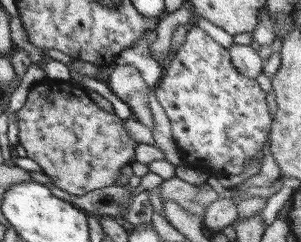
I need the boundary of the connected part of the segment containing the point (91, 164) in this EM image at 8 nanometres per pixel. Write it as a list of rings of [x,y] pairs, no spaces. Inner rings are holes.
[[[44,80],[37,84],[34,84],[27,94],[26,102],[17,112],[18,115],[18,127],[19,127],[19,144],[23,146],[27,152],[27,156],[32,161],[38,163],[42,172],[48,175],[52,185],[56,185],[58,188],[64,190],[68,194],[74,196],[84,196],[92,190],[98,190],[99,188],[106,188],[107,186],[115,185],[116,179],[120,176],[120,171],[124,166],[131,165],[134,161],[134,150],[138,146],[139,142],[132,138],[132,135],[128,132],[125,122],[120,119],[116,113],[112,114],[105,109],[100,108],[92,98],[86,93],[86,89],[79,86],[75,81],[50,81]]]

